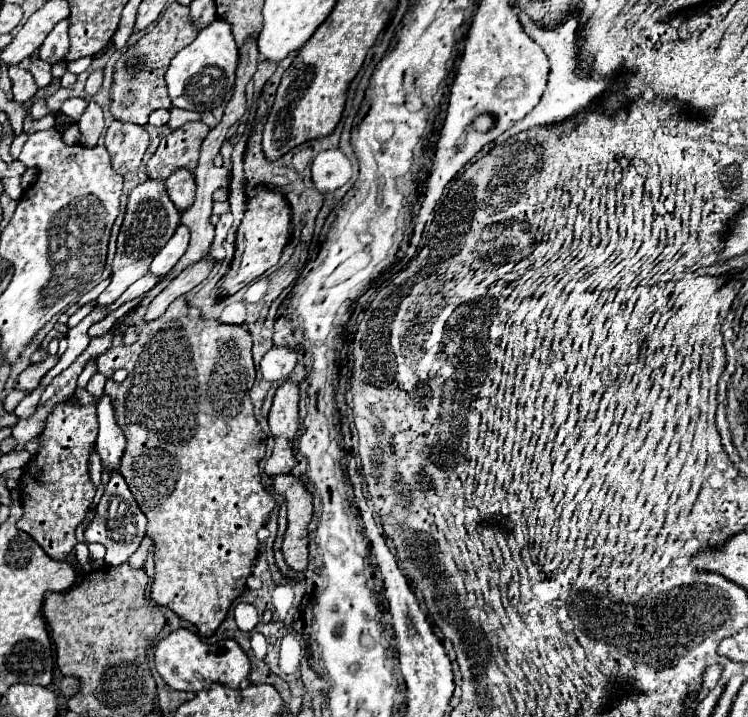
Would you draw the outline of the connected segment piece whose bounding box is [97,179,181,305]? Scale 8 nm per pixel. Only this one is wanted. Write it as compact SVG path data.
M147 179L145 183L137 185L129 193L125 219L123 219L123 225L121 225L121 231L119 231L117 253L115 253L115 259L113 259L111 283L97 297L97 305L109 305L109 303L113 303L131 283L135 283L137 279L141 279L149 271L149 263L153 261L153 257L161 251L161 247L169 241L169 237L179 227L179 217L181 217L181 211L169 199L163 181Z

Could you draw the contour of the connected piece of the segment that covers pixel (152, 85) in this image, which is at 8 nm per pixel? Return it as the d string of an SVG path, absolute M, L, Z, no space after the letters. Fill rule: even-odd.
M171 3L157 19L155 27L149 27L137 43L129 45L127 51L119 57L115 63L113 83L111 83L111 97L109 97L109 111L117 121L125 123L137 123L145 125L147 117L155 109L169 109L171 99L167 95L165 87L165 71L171 63L171 59L181 51L185 45L189 45L197 37L197 27L191 21L189 7L181 3Z

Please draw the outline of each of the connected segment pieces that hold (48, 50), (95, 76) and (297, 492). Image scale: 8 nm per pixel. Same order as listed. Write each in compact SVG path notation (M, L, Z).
M63 19L53 27L53 31L47 35L47 39L43 41L41 51L39 51L39 57L43 61L59 63L65 57L65 53L69 49L67 31L69 31L69 19Z
M103 69L93 71L93 73L89 75L87 83L85 83L85 93L87 93L87 95L95 95L95 93L99 91L99 87L101 87L101 79L103 79Z
M293 475L273 477L273 491L283 495L287 503L287 531L281 547L285 563L291 571L303 573L307 569L307 525L313 515L313 497Z

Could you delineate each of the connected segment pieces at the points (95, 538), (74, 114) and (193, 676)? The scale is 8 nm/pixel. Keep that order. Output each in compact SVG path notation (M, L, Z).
M113 473L103 491L103 497L97 505L95 519L85 529L85 541L87 543L103 543L107 547L105 563L119 565L119 563L125 563L137 551L141 539L145 537L145 527L147 527L147 519L141 513L141 509L137 507L135 497L131 495L125 479L121 477L121 473Z
M73 97L73 99L67 99L67 101L61 105L61 113L63 113L63 115L69 115L69 117L75 119L75 121L79 121L81 113L85 111L85 107L87 107L87 101L85 101L85 99Z
M177 629L167 637L159 639L153 649L155 649L155 667L161 679L171 689L177 689L177 691L197 693L197 691L209 689L213 683L223 683L231 689L239 689L241 683L251 673L249 657L233 639L221 639L213 645L207 645L189 629Z

